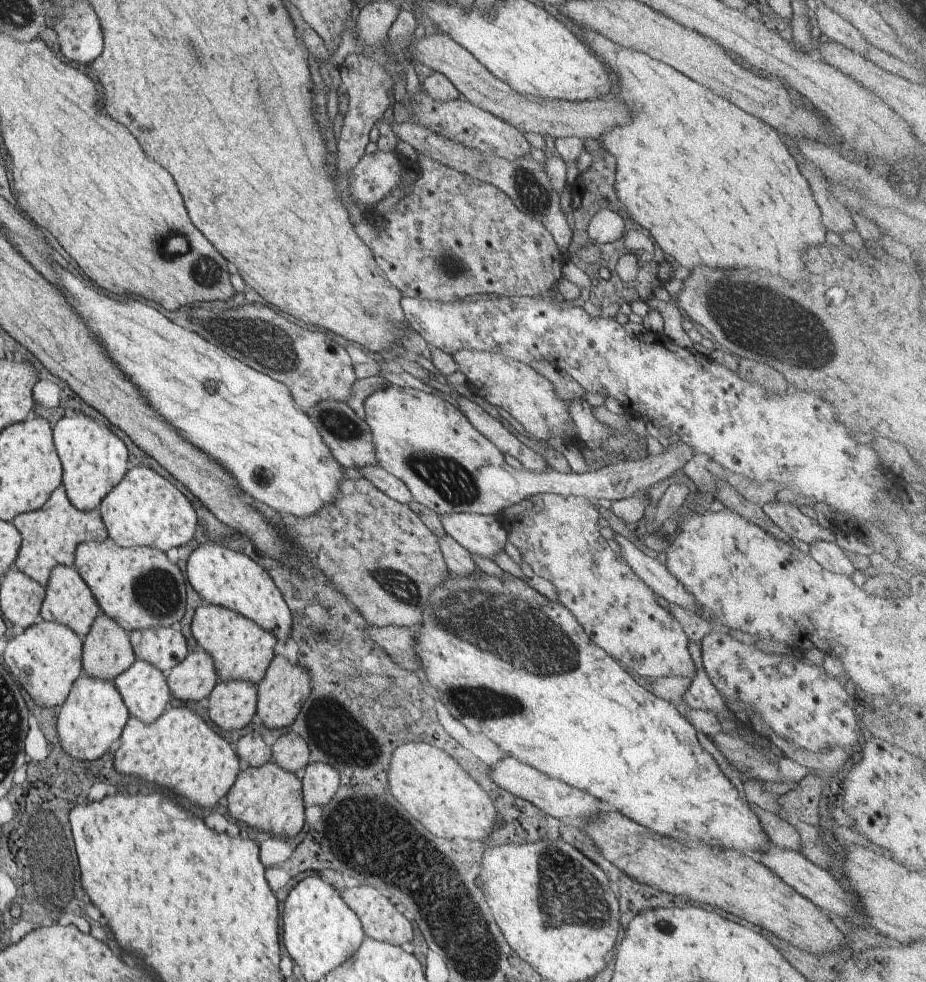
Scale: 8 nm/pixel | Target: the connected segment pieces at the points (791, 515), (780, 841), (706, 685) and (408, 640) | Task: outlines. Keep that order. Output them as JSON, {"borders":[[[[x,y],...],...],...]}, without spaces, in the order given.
{"borders":[[[[798,501],[776,504],[770,502],[762,507],[772,522],[780,526],[790,538],[797,538],[808,545],[818,540],[836,541],[836,533],[833,530],[823,528],[816,519],[812,520],[800,512]]],[[[752,805],[752,812],[758,816],[771,843],[778,848],[788,848],[794,852],[802,850],[802,838],[800,838],[798,830],[788,820],[784,820],[777,813],[763,810],[754,805]]],[[[689,641],[688,650],[695,664],[695,678],[681,701],[693,710],[712,711],[728,718],[728,720],[736,718],[734,712],[731,712],[725,705],[718,689],[712,684],[704,671],[702,666],[702,643]]],[[[368,625],[362,633],[368,634],[399,667],[413,673],[422,668],[417,652],[418,638],[413,629],[396,625],[386,628]]]]}

